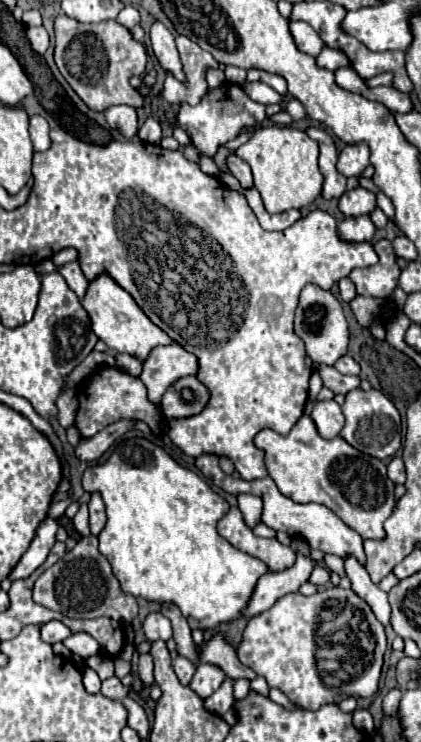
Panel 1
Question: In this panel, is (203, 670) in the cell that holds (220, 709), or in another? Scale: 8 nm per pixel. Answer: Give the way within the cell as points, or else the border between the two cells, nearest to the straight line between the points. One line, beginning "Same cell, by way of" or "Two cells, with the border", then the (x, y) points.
Two cells, with the border (203, 700), (206, 700), (208, 697), (210, 697), (210, 695), (213, 695), (220, 688), (220, 685), (222, 685), (222, 683), (227, 679), (227, 677)

